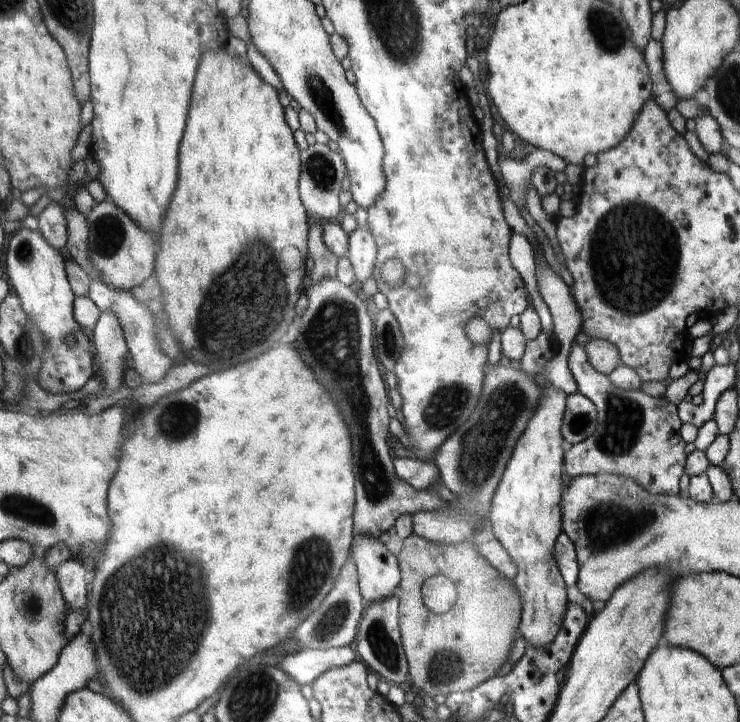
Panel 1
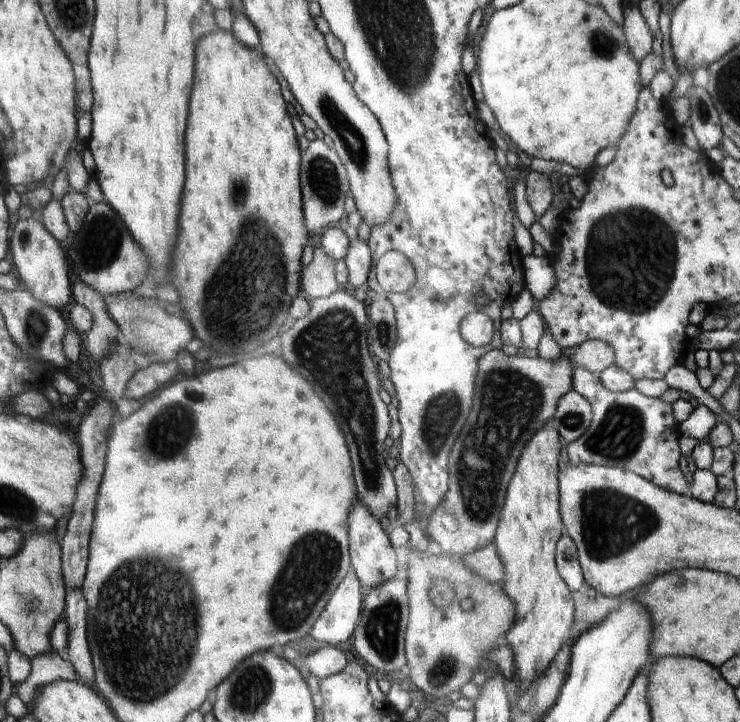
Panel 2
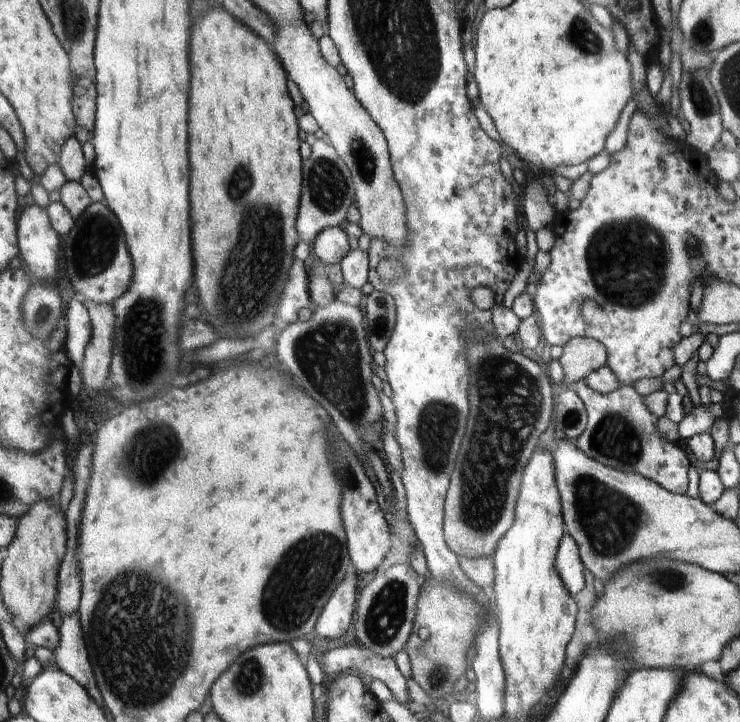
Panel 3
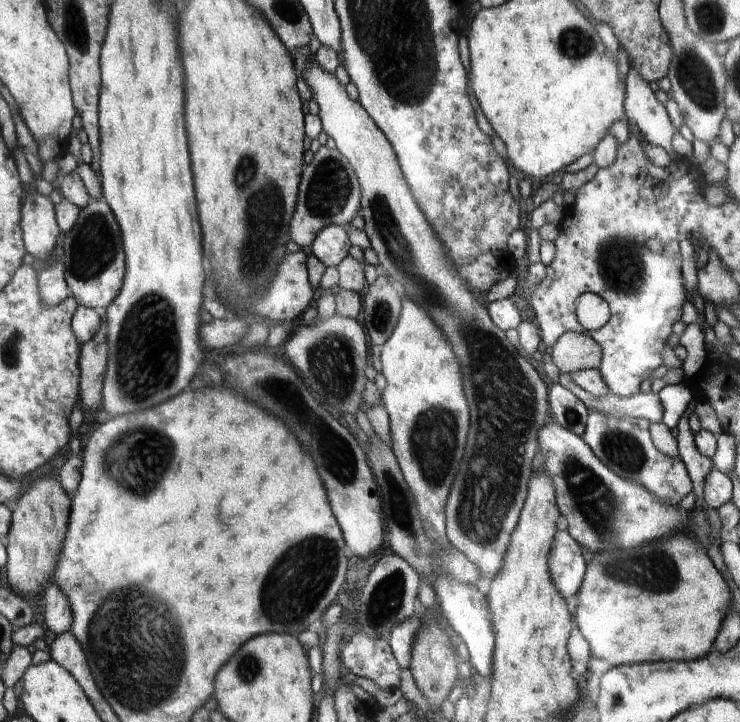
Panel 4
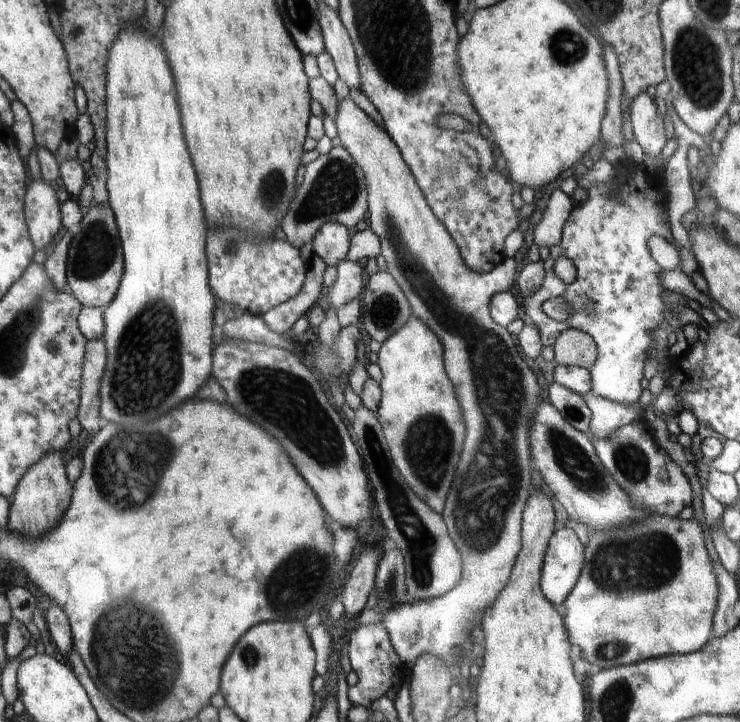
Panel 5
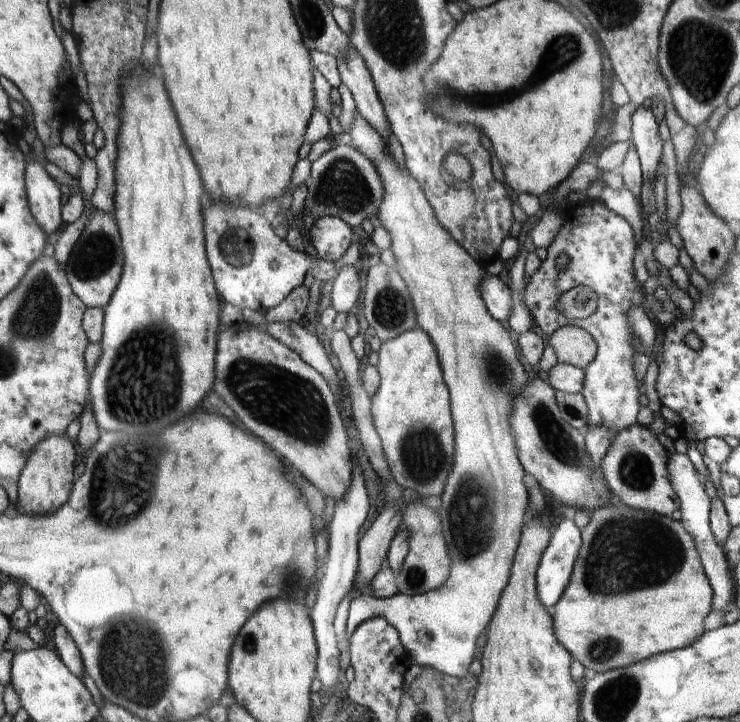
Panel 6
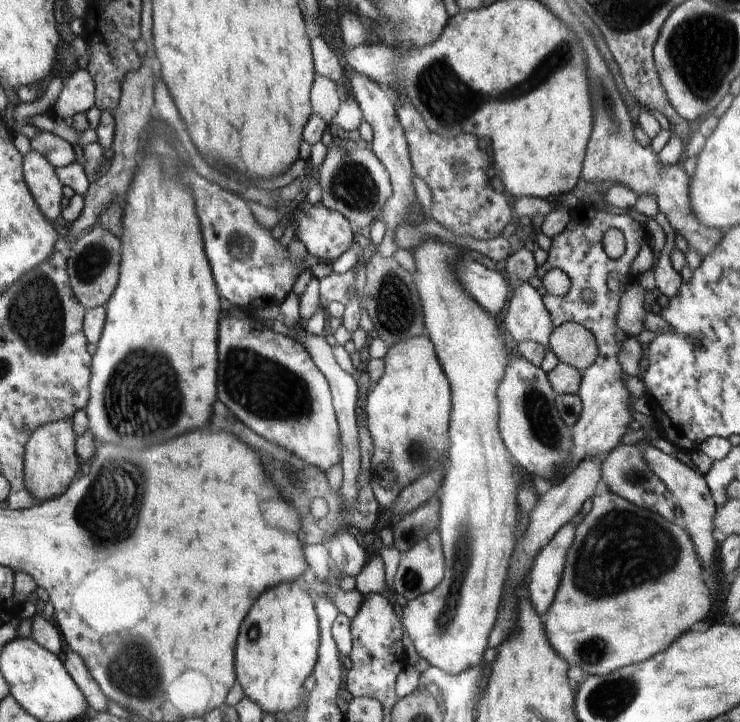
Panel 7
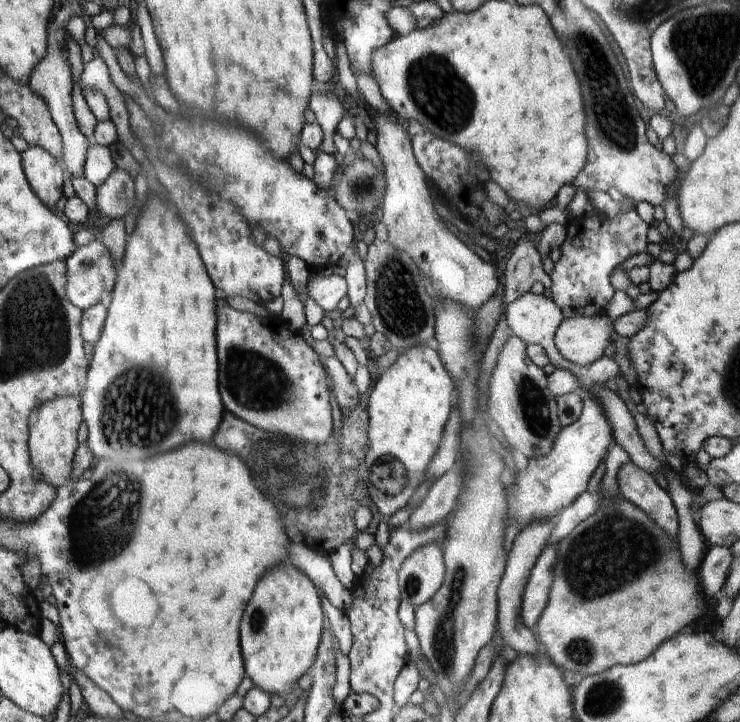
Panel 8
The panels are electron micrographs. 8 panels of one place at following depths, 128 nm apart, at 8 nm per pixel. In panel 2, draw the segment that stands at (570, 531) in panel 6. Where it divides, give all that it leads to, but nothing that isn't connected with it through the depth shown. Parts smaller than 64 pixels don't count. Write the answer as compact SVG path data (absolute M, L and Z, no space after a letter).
M565 533L556 544L555 562L562 580L566 581L572 592L580 590L584 584L583 570L580 570L579 550L575 541Z

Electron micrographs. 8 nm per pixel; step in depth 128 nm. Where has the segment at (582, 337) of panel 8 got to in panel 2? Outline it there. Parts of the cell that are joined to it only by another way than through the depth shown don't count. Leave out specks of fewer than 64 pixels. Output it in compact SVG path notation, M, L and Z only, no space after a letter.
M591 339L577 341L575 353L569 357L572 366L582 366L597 375L615 365L615 350L606 342Z

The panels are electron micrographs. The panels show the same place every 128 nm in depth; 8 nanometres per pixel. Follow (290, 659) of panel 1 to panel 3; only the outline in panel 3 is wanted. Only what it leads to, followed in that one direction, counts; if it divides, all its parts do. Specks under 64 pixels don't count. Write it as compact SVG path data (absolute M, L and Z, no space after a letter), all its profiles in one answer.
M352 641L342 648L331 649L320 657L321 667L326 674L335 678L348 671L360 671L388 686L393 700L406 706L410 702L406 680L394 659L385 659L366 650Z

